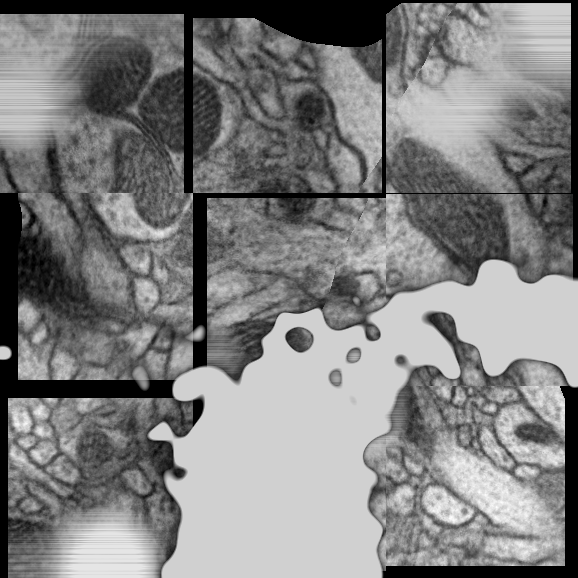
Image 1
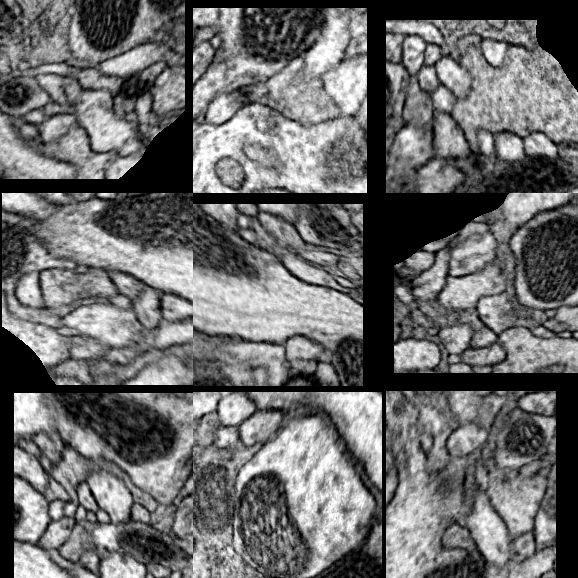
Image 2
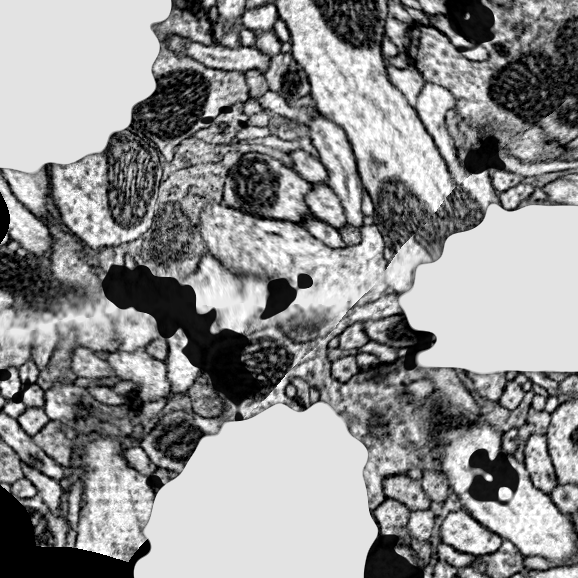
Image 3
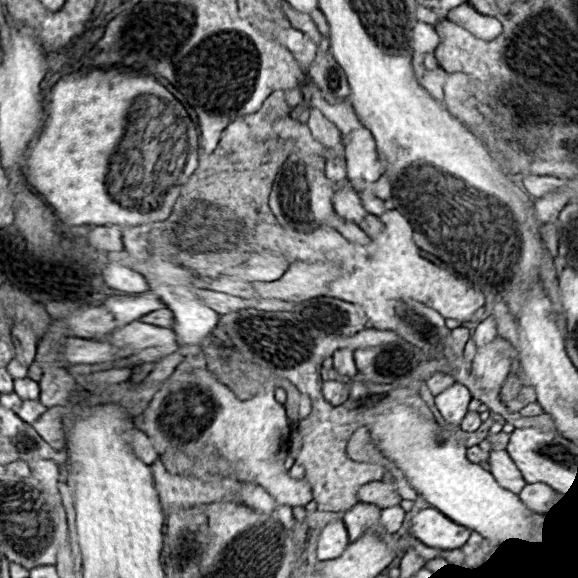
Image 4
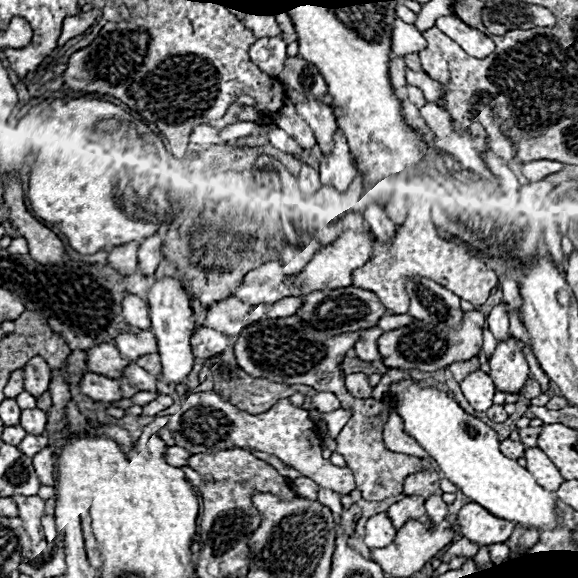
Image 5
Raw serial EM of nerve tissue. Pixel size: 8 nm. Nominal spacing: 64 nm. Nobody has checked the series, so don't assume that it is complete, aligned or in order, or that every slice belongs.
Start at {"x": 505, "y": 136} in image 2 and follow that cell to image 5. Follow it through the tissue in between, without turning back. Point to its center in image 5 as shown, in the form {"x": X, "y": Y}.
{"x": 3, "y": 306}

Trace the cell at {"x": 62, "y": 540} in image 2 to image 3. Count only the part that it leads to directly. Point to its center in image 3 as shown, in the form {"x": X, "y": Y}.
{"x": 574, "y": 383}

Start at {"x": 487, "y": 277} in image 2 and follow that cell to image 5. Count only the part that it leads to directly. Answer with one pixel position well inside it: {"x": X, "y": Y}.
{"x": 413, "y": 548}

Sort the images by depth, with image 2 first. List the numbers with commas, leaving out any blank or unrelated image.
2, 1, 3, 4, 5

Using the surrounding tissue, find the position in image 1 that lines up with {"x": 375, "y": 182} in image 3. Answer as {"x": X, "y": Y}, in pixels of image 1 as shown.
{"x": 391, "y": 144}

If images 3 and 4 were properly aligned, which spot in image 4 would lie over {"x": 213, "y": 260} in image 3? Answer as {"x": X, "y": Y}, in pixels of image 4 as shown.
{"x": 258, "y": 256}

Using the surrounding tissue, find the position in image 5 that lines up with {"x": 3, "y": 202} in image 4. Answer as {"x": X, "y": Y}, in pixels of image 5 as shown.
{"x": 15, "y": 232}

